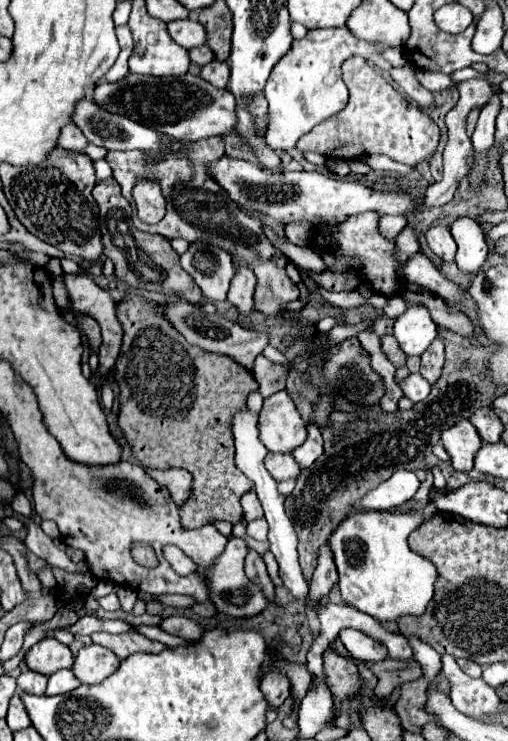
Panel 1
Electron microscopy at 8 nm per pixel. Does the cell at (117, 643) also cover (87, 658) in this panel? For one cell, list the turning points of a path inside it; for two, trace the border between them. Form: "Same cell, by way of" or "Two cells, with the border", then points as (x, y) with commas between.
Two cells, with the border (93, 642), (110, 649), (110, 651), (113, 651), (116, 654), (116, 657), (118, 657), (119, 660), (121, 660)

